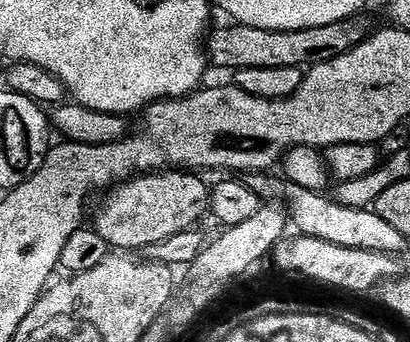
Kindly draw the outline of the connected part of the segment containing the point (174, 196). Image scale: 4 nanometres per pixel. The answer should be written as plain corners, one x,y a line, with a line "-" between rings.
155,171
132,177
105,194
106,202
103,203
98,218
92,221
93,228
98,230
98,234
114,251
145,251
149,245
160,243
185,229
193,229
205,213
207,216
212,205
211,186
206,186
198,177
201,176
190,171

